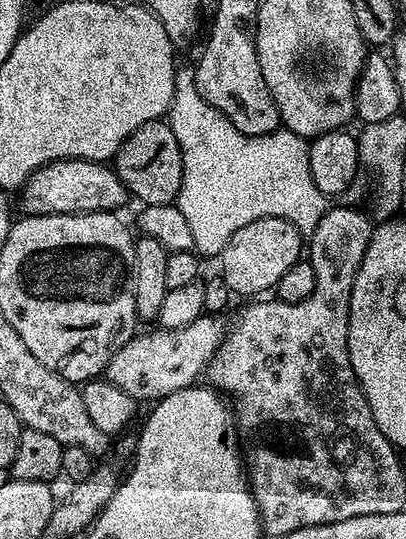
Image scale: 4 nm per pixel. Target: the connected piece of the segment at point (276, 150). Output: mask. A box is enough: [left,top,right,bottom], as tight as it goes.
[166,77,330,257]

